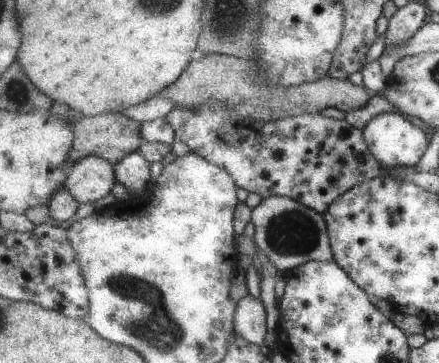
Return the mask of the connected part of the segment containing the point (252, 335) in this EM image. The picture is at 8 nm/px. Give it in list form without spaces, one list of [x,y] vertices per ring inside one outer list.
[[[247,295],[238,302],[235,333],[252,344],[264,344],[269,333],[268,311],[260,298]]]

